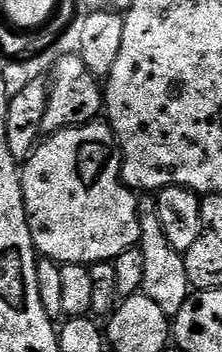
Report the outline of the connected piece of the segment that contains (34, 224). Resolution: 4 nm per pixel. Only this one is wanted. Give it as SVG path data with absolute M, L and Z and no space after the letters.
M106 121L66 127L55 135L46 136L21 167L23 200L36 252L42 258L64 263L105 263L113 261L125 249L139 242L139 212L136 192L123 183L123 156L115 130Z

